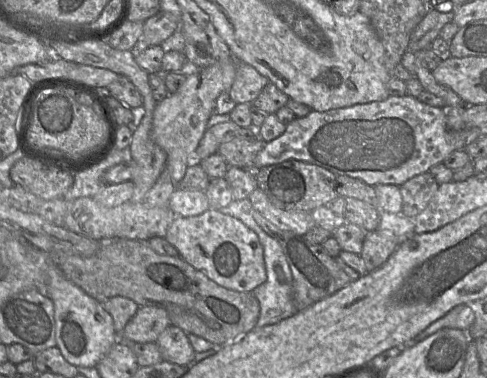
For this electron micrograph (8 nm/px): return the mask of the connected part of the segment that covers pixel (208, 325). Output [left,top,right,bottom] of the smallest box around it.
[49,238,260,345]

